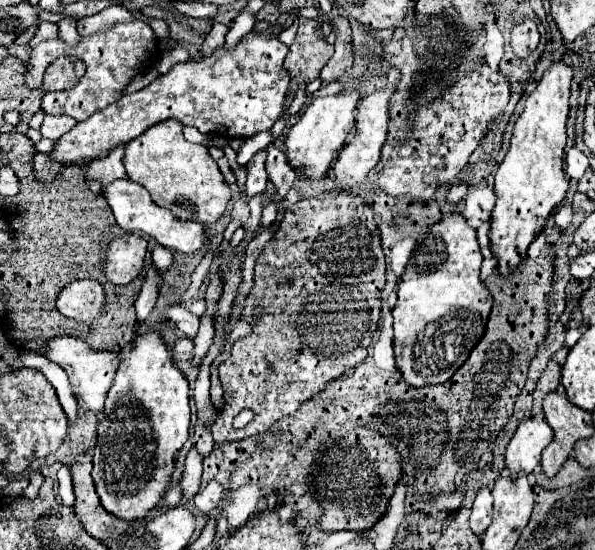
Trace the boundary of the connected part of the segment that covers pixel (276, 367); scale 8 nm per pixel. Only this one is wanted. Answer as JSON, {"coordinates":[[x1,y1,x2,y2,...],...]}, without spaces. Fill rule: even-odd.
{"coordinates":[[324,191,324,193,316,195,316,197,302,199,302,201,294,203,294,205,290,205,286,209,286,215,284,215,278,231,274,233,272,241,266,243,266,247,262,249,262,253,258,255,256,265,254,265,254,287,252,287,250,295,246,297,244,309,242,309,242,319,252,325,252,333,242,337,242,339,236,339,234,345,232,345,230,357,218,367,220,383,222,383,222,389,224,389,224,407,220,409,220,413,218,413,218,417,216,417,214,425,212,425,214,441,216,443,224,443,224,441,244,439,246,435,262,435,278,419,282,419,286,415,292,415,304,401,308,401,312,395,320,393,332,379,340,377,346,369,352,369,356,363,362,363,366,359,366,355,368,355,368,347,370,347,372,337,374,337,374,333,378,329,378,321,380,321,380,293,382,293,384,285,386,285,386,261,384,261,382,247,380,247,380,233,378,233,378,227,376,227,376,221,374,221,374,211,372,211,370,205,364,203,362,197,348,195,348,193,342,193,342,191],[256,303,262,303,262,309,264,309,264,313,258,319,258,323,254,321,254,313,252,313],[242,409,254,411,254,419,244,429,234,429,232,421,234,421,234,417]]}

